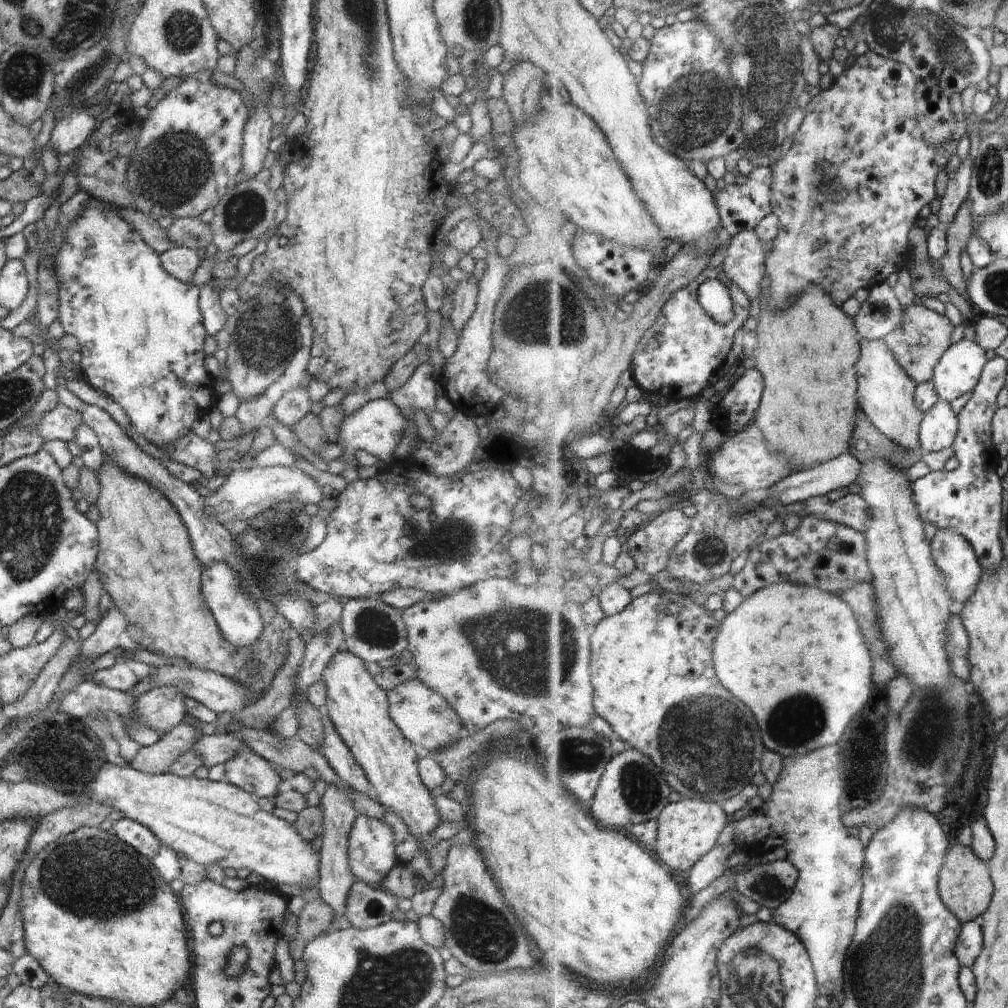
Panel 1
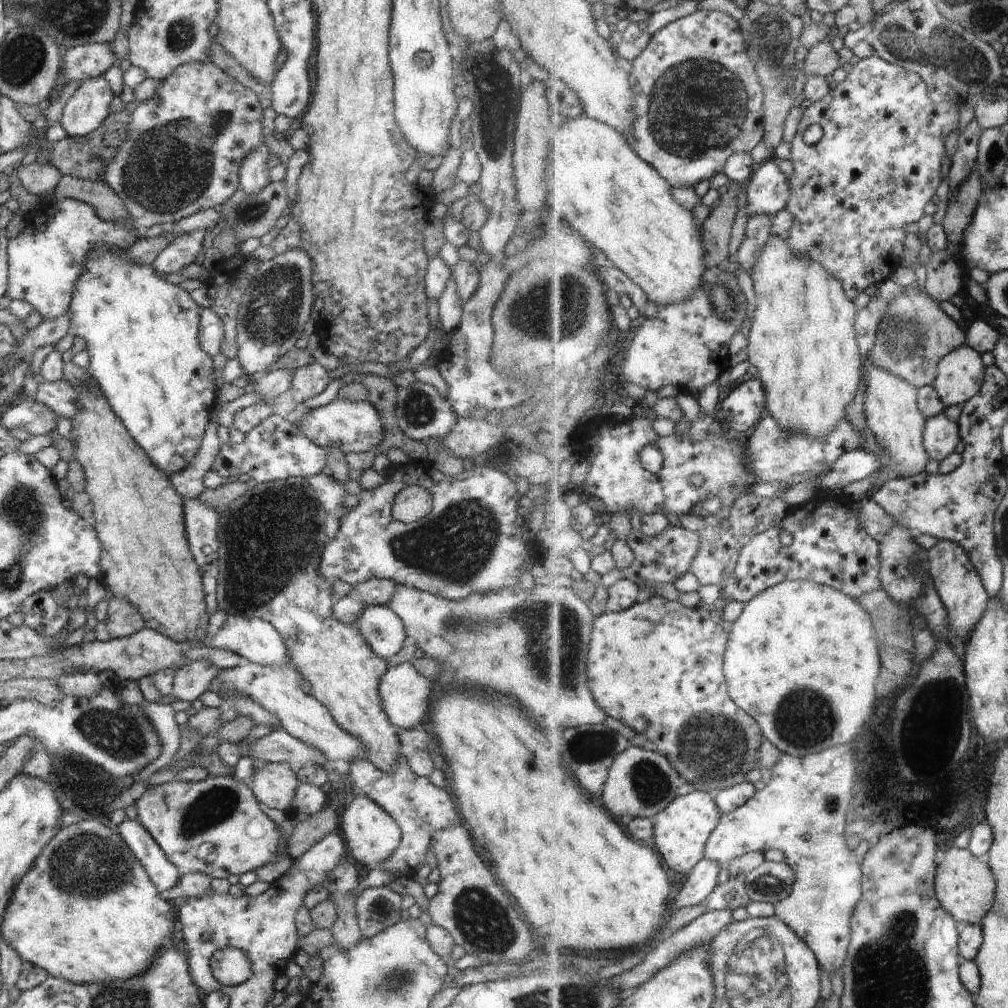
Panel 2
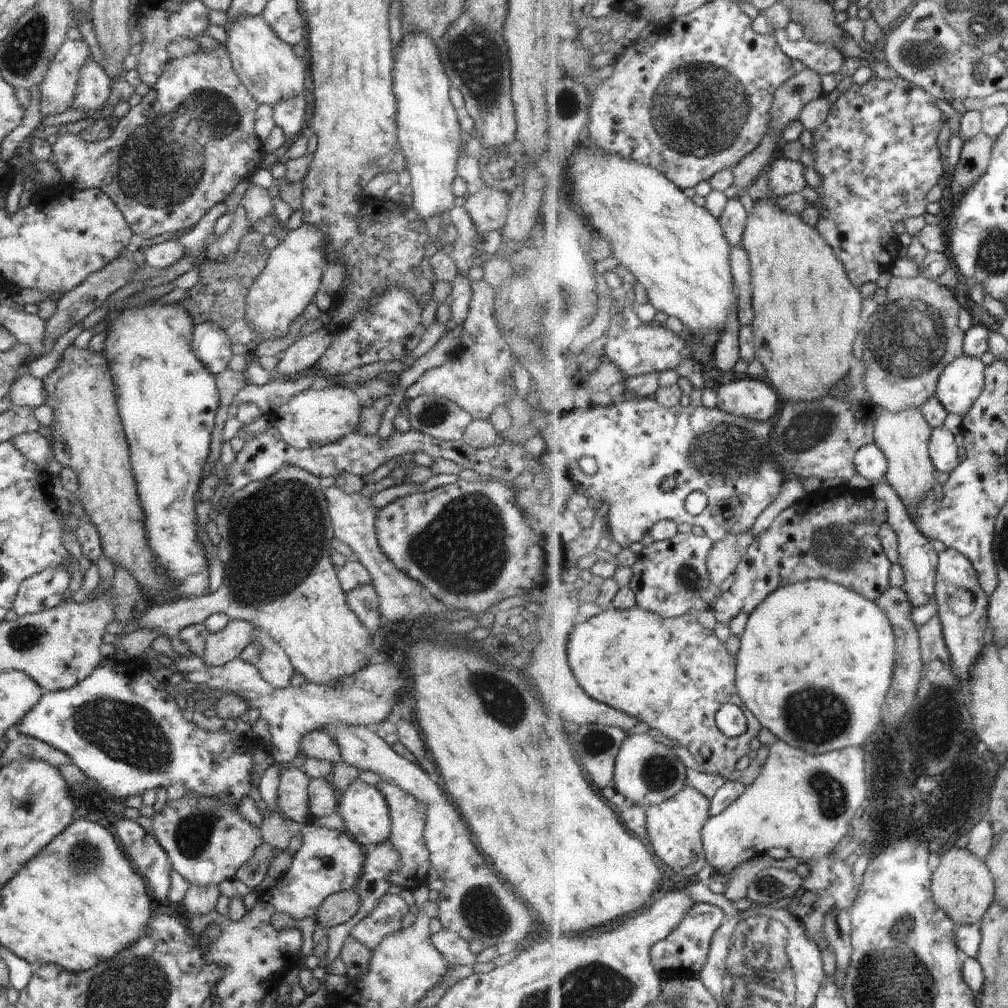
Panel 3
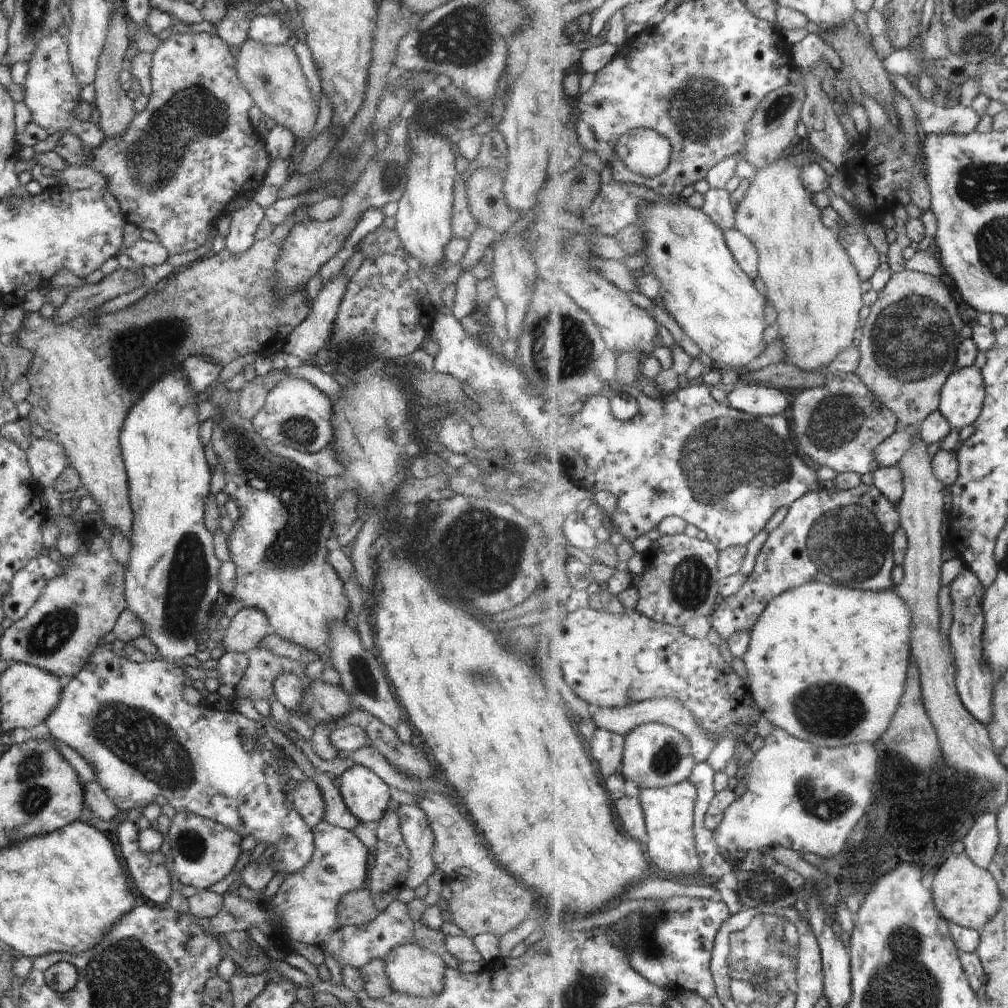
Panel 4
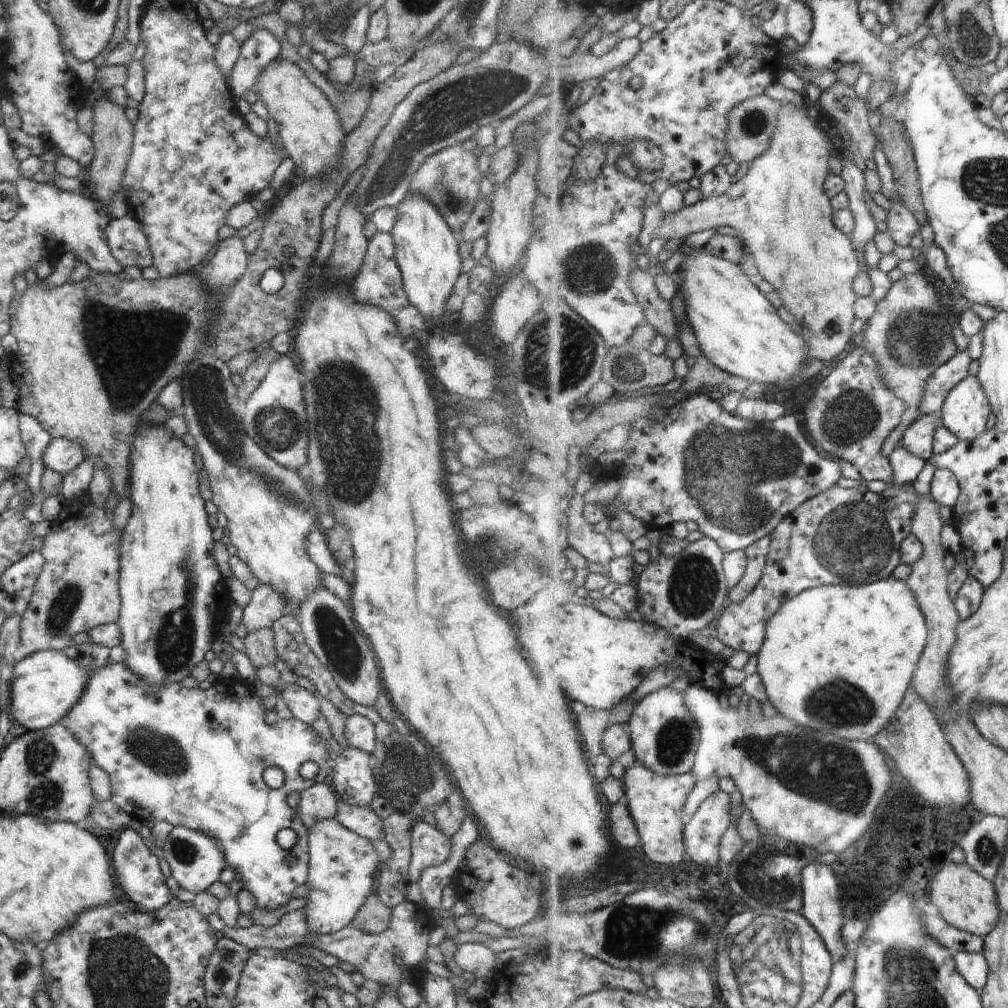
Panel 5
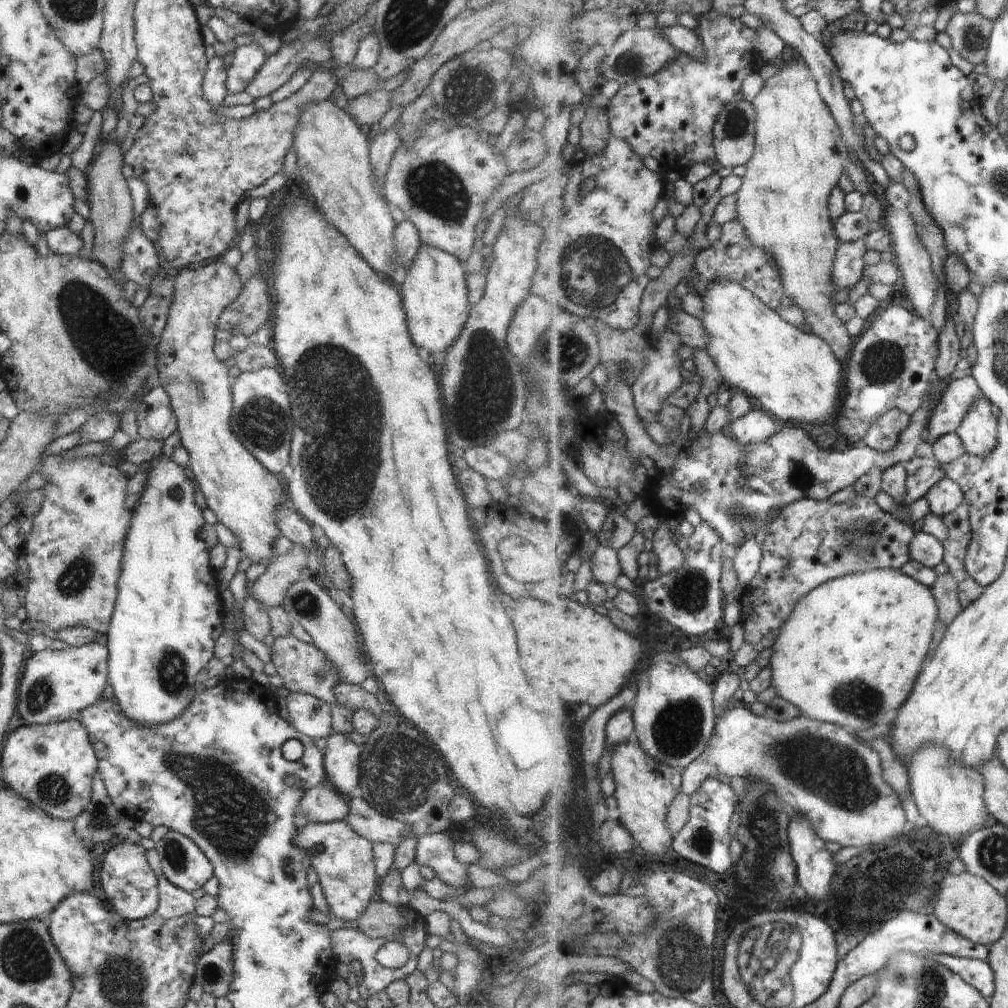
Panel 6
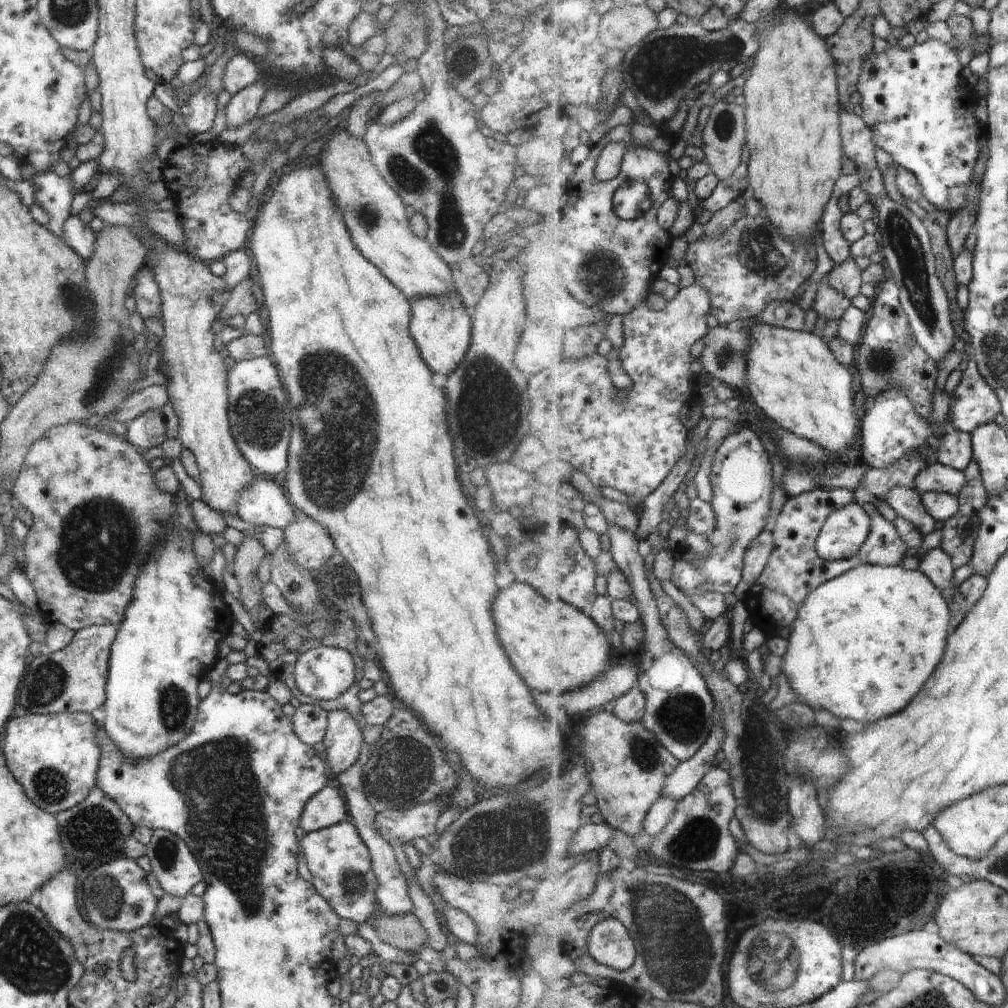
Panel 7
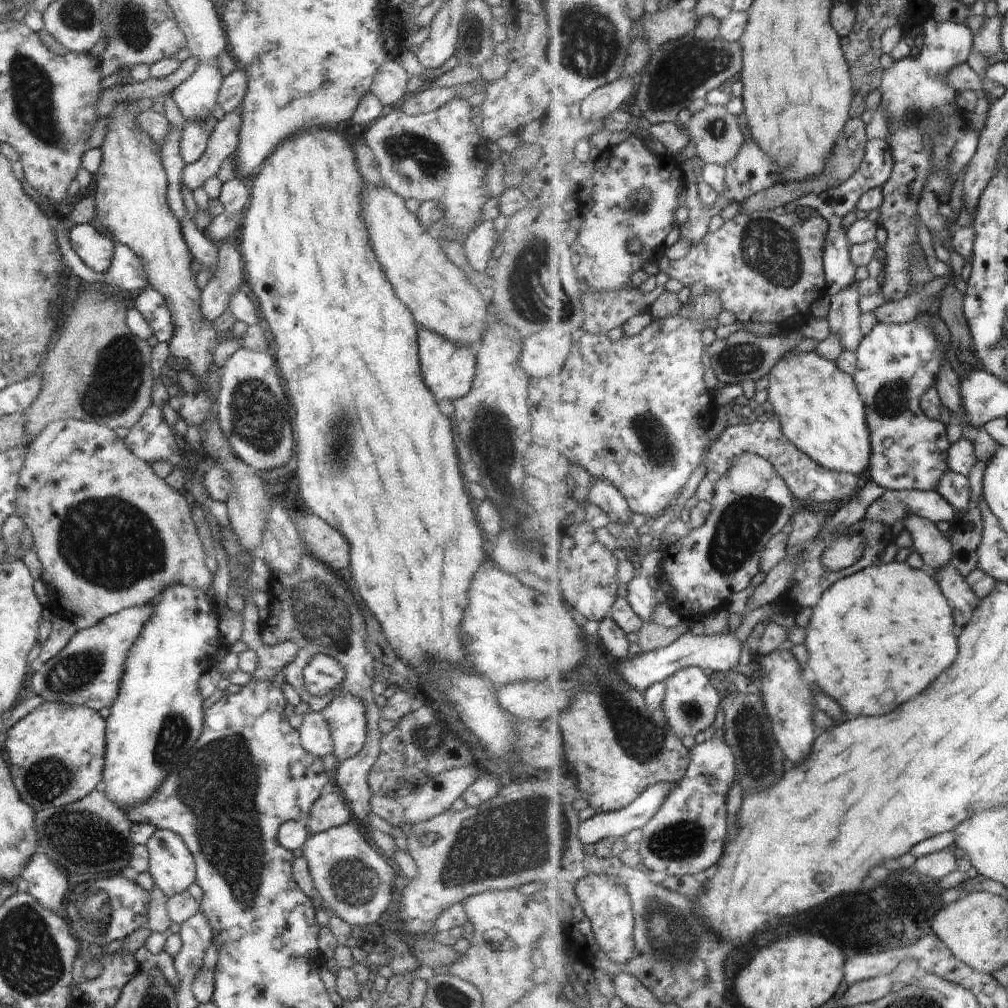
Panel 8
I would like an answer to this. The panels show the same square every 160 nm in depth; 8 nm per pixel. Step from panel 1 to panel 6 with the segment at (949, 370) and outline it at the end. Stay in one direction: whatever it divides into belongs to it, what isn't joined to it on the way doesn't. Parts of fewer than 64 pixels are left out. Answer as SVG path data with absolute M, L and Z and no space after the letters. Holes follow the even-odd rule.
M988 397L976 400L957 430L970 454L987 457L998 446L1001 424L992 410L992 404Z

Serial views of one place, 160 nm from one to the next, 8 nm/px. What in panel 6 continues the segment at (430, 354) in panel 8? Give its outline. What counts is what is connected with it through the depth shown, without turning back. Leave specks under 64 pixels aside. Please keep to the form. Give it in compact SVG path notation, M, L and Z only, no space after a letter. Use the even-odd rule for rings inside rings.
M421 243L416 258L402 277L400 285L410 336L428 354L444 354L444 350L448 350L458 340L468 322L471 307L467 298L465 274L465 265L458 258Z

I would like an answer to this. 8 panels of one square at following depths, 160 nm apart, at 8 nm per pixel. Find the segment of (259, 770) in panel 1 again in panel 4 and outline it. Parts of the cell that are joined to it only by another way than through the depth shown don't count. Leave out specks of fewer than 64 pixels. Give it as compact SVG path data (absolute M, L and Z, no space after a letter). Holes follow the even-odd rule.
M308 777L306 780L298 781L289 795L293 807L306 826L312 828L323 820L324 799L318 785L312 779Z

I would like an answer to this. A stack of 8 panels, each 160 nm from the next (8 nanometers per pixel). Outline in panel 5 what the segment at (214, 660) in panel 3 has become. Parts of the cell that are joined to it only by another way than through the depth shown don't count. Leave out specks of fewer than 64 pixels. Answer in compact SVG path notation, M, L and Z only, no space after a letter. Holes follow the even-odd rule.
M258 584L252 592L247 605L243 606L244 616L241 624L248 632L270 628L272 624L286 614L286 600L270 584Z

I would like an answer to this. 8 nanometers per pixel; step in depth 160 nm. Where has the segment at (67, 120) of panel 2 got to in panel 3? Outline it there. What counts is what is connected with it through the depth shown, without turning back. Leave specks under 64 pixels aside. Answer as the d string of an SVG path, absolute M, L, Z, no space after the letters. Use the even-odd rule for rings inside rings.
M91 56L79 72L76 94L72 108L80 108L86 117L98 112L108 100L111 89L111 78Z

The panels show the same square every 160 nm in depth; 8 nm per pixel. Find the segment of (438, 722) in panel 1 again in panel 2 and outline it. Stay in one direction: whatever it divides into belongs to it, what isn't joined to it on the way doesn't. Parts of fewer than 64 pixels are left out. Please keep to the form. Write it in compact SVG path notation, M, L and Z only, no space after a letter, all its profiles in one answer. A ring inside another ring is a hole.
M403 662L397 666L391 667L384 672L378 684L378 696L382 702L382 710L388 718L388 722L394 728L414 728L417 724L427 722L428 708L430 708L430 690L432 690L432 682L423 676L410 664Z

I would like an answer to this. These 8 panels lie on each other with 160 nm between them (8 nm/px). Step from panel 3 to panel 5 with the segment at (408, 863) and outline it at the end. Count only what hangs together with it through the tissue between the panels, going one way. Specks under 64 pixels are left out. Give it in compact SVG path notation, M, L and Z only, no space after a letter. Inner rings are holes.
M418 822L412 828L410 882L416 883L423 869L442 864L450 855L452 843L436 827L426 822Z

